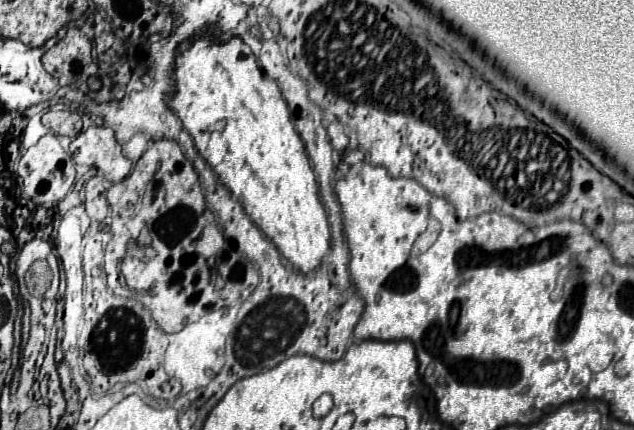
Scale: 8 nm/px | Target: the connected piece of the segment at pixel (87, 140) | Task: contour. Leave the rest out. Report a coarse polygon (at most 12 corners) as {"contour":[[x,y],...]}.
{"contour":[[109,126],[83,128],[69,144],[75,164],[93,166],[109,182],[133,162]]}

